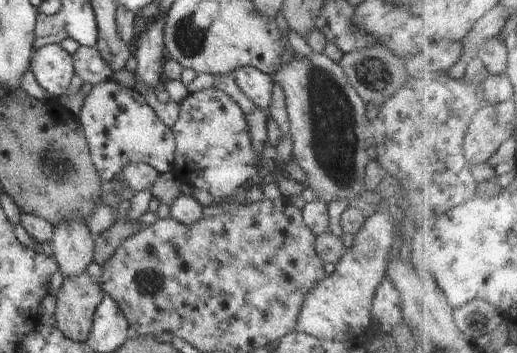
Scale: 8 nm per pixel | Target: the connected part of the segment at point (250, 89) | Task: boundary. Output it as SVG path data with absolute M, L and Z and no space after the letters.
M248 66L238 68L230 74L234 76L234 80L237 80L238 88L252 100L254 106L258 106L262 111L269 108L274 86L273 78L270 75Z

